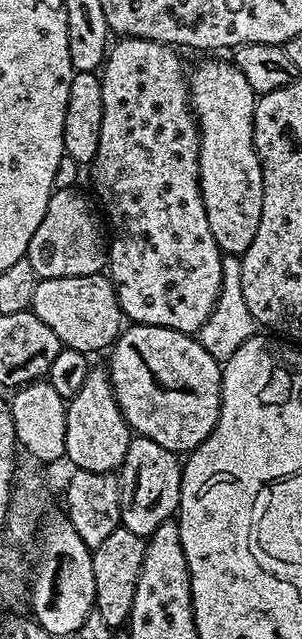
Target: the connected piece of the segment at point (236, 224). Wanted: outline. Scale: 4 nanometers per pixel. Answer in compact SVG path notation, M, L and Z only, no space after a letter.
M208 60L190 76L190 103L200 130L202 195L210 230L221 253L239 257L254 242L262 218L262 166L254 142L258 94L231 60Z

